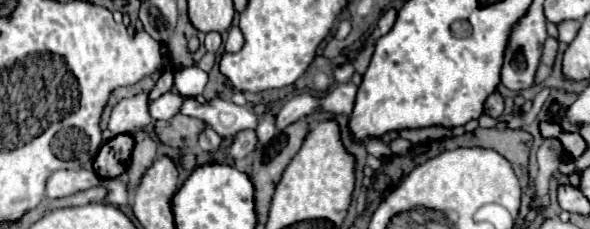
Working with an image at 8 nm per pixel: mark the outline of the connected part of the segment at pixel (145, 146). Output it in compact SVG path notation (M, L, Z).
M140 129L138 141L136 141L136 147L134 147L134 155L132 155L132 163L130 163L128 171L124 173L130 189L134 189L140 183L144 171L156 159L156 149L158 149L158 139L148 135L144 129Z

